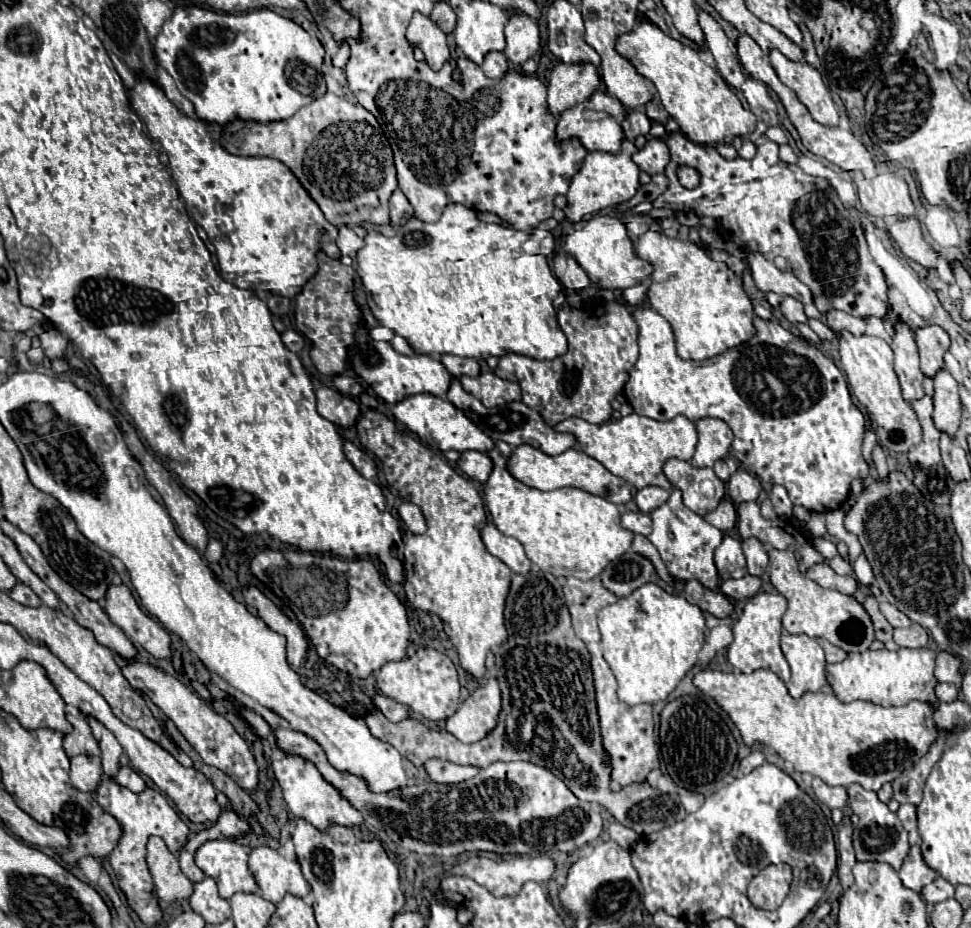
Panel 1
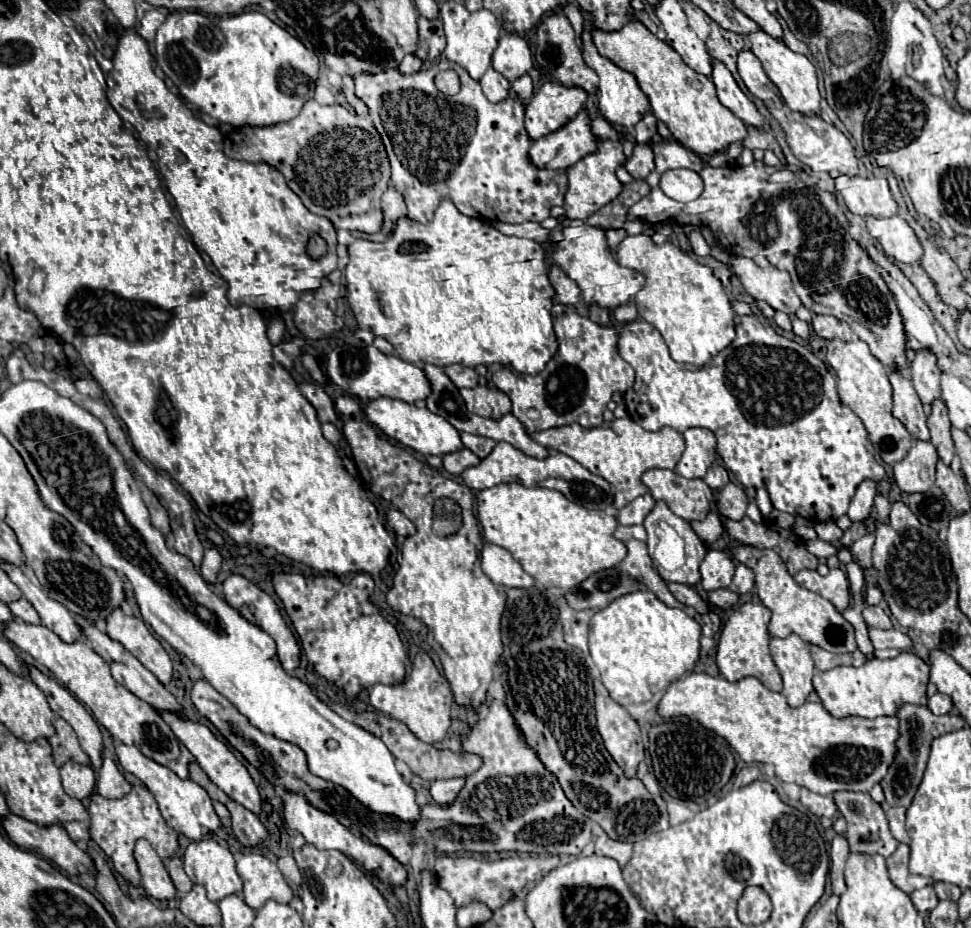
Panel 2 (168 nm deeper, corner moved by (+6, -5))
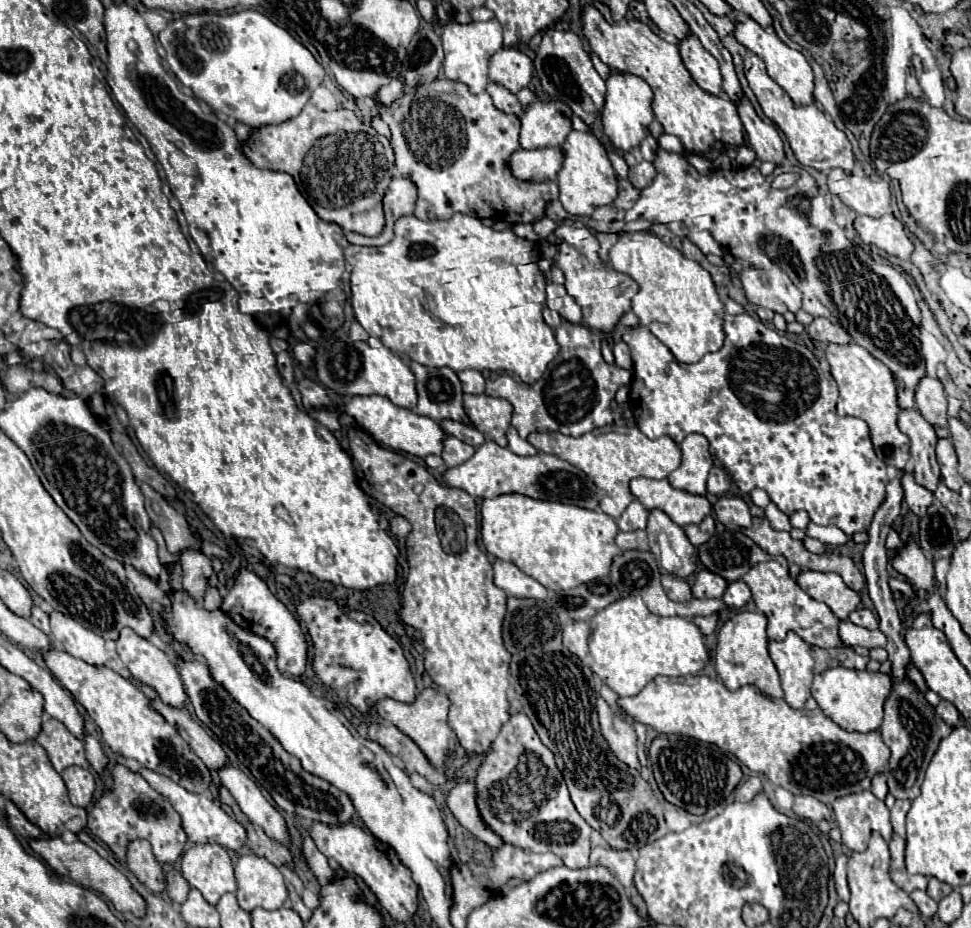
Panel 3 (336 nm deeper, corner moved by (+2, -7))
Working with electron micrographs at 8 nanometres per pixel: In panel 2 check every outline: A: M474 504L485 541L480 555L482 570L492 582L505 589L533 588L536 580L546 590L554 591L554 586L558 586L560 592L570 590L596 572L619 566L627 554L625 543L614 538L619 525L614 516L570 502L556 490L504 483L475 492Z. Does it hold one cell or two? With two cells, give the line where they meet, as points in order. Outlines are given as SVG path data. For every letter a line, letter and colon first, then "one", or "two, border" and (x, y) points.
A: two, border (485, 543), (494, 543), (503, 547), (534, 579)

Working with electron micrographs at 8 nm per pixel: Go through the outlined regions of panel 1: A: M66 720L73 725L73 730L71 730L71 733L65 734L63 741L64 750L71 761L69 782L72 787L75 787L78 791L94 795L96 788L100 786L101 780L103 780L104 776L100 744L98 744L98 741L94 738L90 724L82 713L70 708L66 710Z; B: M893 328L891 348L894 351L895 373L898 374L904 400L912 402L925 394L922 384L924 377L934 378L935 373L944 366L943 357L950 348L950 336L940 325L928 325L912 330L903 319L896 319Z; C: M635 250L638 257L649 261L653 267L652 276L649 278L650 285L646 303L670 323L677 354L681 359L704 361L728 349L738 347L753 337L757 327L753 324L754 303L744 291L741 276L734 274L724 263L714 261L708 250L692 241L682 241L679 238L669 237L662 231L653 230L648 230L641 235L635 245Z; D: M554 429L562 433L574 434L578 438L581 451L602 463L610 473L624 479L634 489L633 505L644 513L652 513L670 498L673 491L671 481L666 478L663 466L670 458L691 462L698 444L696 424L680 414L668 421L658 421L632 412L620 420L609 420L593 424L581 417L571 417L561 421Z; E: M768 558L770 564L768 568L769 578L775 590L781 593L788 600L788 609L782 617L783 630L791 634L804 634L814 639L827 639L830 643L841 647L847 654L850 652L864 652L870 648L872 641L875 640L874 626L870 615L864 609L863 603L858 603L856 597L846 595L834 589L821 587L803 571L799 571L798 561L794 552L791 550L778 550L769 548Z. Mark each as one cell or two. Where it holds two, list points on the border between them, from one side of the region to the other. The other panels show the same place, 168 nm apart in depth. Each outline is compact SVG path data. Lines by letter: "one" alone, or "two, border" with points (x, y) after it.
A: two, border (100, 756), (80, 753), (70, 758)
B: two, border (915, 330), (914, 340), (918, 351), (918, 364), (924, 376)
C: one
D: two, border (634, 490), (643, 486), (656, 485), (669, 492)
E: one

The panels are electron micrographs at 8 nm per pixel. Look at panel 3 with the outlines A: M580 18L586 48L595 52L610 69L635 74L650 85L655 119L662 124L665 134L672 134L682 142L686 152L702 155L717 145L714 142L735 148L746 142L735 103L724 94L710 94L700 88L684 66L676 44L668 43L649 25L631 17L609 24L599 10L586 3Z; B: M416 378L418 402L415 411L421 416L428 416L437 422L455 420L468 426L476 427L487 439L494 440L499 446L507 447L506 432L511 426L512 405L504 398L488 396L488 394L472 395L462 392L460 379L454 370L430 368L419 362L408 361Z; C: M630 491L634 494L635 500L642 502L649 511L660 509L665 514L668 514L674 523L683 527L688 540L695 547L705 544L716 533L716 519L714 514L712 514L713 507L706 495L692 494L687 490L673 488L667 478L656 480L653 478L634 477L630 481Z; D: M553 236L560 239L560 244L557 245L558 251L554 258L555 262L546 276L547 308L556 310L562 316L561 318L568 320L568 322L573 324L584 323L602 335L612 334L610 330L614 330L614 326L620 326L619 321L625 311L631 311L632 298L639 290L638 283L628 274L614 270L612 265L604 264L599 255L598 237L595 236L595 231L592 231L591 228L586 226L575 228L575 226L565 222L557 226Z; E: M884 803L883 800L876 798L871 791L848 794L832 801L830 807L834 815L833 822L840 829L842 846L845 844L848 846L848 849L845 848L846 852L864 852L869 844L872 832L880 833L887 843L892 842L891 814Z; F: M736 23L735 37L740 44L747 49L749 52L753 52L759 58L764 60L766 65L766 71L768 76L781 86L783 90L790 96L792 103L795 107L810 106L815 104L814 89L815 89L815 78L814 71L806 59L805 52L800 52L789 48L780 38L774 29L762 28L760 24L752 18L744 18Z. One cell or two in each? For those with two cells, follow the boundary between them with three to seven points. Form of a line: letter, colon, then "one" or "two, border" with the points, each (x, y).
A: one
B: two, border (463, 393), (463, 408), (467, 418), (473, 425)
C: two, border (711, 514), (706, 515), (698, 523), (689, 523), (683, 527)
D: two, border (554, 263), (564, 276), (563, 286), (581, 309), (583, 322)
E: one
F: one

